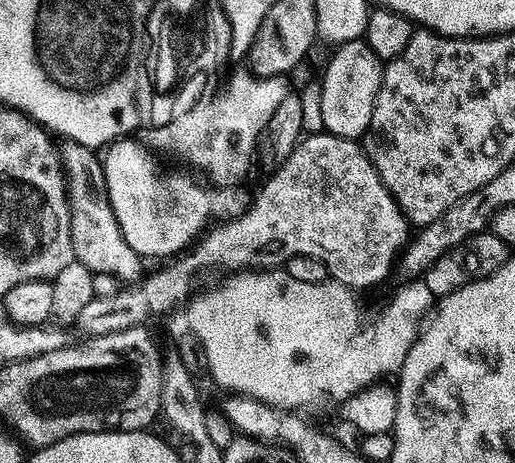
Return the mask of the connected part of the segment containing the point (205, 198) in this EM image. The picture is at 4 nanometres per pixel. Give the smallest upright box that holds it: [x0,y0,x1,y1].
[102,137,214,260]

